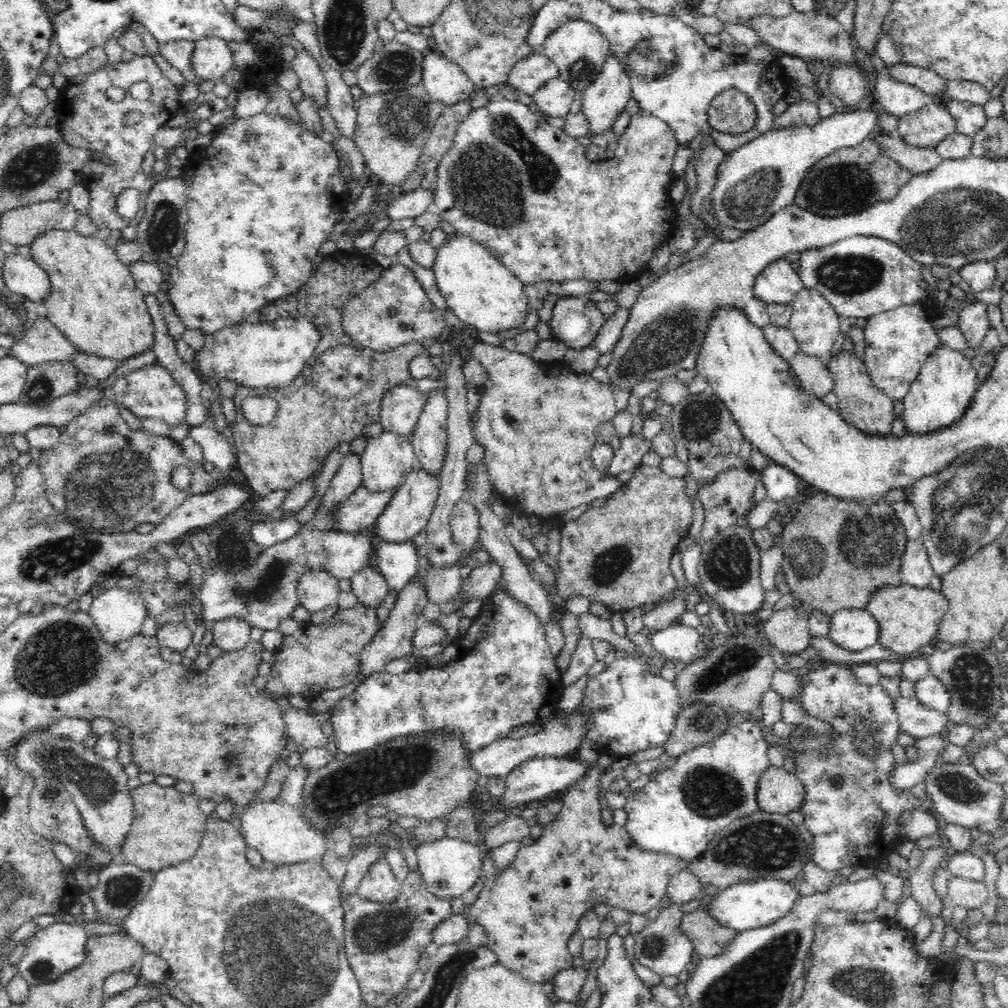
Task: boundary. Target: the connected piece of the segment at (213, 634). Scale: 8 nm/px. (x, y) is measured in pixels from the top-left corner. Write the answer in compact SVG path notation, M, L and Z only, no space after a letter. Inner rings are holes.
M228 618L216 622L209 631L209 639L224 652L244 649L250 642L251 626L243 620Z

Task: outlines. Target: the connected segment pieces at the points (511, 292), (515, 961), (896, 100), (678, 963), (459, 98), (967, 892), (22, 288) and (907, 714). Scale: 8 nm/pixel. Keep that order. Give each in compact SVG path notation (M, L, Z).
M448 235L444 246L438 248L438 258L436 258L436 264L432 266L432 270L446 306L453 310L459 320L474 326L476 330L488 332L488 334L520 332L524 328L524 324L528 322L530 305L528 305L528 293L526 293L527 284L516 278L507 266L498 262L488 250L476 244L468 236Z
M597 767L594 768L594 770L590 770L590 774L588 774L582 782L570 786L568 792L561 800L563 802L563 807L559 812L558 818L556 818L554 822L550 822L550 824L543 826L544 832L542 832L542 836L535 840L532 846L520 848L516 863L503 876L500 876L498 879L496 879L496 877L494 877L494 879L487 877L485 879L484 889L482 890L478 901L474 904L472 909L466 909L464 912L464 916L469 923L478 923L484 926L488 936L487 947L496 955L497 962L501 963L504 967L507 967L510 971L520 974L533 982L538 982L540 984L554 983L560 973L564 970L574 968L572 964L572 962L574 962L574 956L570 953L570 950L568 950L568 942L570 942L570 938L576 934L576 931L579 930L580 922L586 914L589 914L590 912L594 913L596 908L605 906L610 909L622 909L632 914L647 915L650 910L659 908L662 898L667 894L667 886L670 880L691 868L691 860L685 860L680 856L667 854L666 852L657 852L656 850L641 848L639 843L628 831L628 827L620 826L616 823L611 825L604 823L600 808L600 788L598 787L600 776L601 770Z
M876 56L873 64L877 78L875 98L890 114L902 117L934 103L934 97L926 94L920 87L896 79L896 75L880 57Z
M672 904L669 908L662 909L660 916L646 925L634 940L634 956L640 964L646 966L652 972L661 977L678 976L682 972L688 971L688 966L694 962L696 943L688 933L682 929L684 914L679 910L678 905Z
M429 50L424 58L423 86L430 94L446 106L471 101L478 87L468 78L460 66L445 60L443 56Z
M951 876L947 896L954 906L980 909L988 900L988 889L983 880Z
M9 254L4 266L4 280L11 292L18 293L26 300L38 304L41 309L52 296L54 283L34 258L26 259L21 255Z
M918 695L898 697L896 711L898 711L898 719L904 732L916 738L938 734L944 730L945 726L950 725L947 714L928 708L918 699Z

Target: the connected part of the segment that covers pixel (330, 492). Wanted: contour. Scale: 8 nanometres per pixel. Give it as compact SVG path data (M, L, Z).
M348 453L342 457L338 472L333 476L326 494L320 498L314 518L309 521L311 527L321 532L340 528L340 514L345 503L362 485L361 457Z

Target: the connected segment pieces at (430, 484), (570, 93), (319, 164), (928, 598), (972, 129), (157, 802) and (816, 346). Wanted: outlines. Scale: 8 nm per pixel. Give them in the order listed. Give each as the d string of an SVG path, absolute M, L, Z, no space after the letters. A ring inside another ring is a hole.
M422 468L412 469L400 487L396 497L375 522L374 534L384 542L402 544L412 541L414 536L418 536L426 528L437 502L439 481L428 476Z
M556 78L543 86L532 98L543 116L564 118L570 114L575 91L575 88L568 86L561 78Z
M262 111L247 119L239 118L234 123L218 129L219 134L212 142L191 153L190 159L185 162L183 180L185 182L185 201L189 219L186 226L186 246L184 252L177 257L177 262L170 268L172 288L168 292L168 298L172 305L176 305L176 312L182 315L182 321L186 327L200 328L206 334L210 334L228 323L241 321L252 312L262 312L262 309L271 300L280 298L285 294L294 292L300 288L312 274L312 260L316 258L322 243L328 240L332 228L336 226L336 213L342 212L342 206L338 204L337 192L344 190L341 176L338 172L338 157L328 140L322 140L308 131L302 123L294 124L286 121L278 113ZM250 128L260 131L260 145L257 147L248 146L244 142L244 134Z
M902 584L880 587L867 602L865 611L869 612L879 626L878 645L894 654L917 655L921 648L932 645L938 638L942 620L946 616L950 603L941 593L931 588L914 588Z
M952 100L947 107L956 119L957 133L968 138L974 138L986 126L989 119L984 107L968 102Z
M156 781L136 787L131 795L133 821L118 850L120 861L140 866L154 875L191 862L207 836L207 817L198 805L199 798L174 786L160 786Z
M802 288L791 304L793 314L786 327L794 333L799 351L826 359L840 336L840 315L815 290Z

